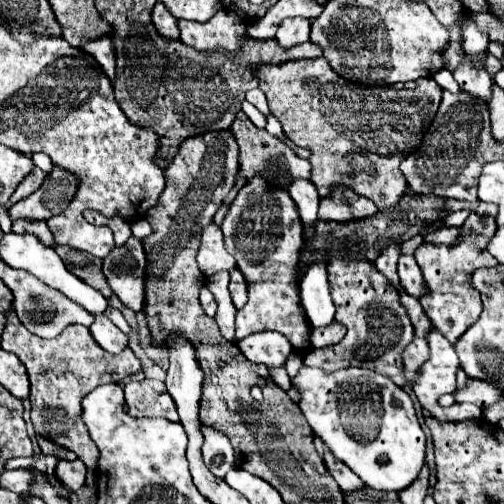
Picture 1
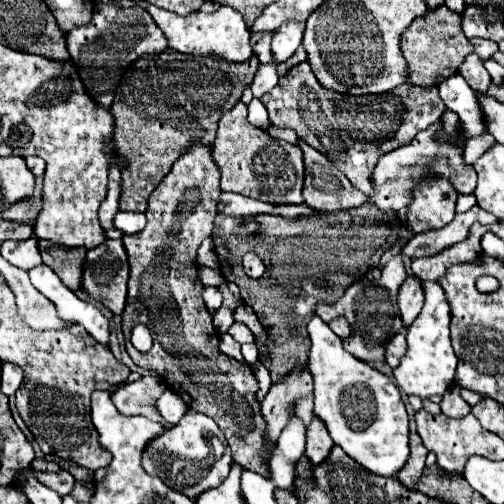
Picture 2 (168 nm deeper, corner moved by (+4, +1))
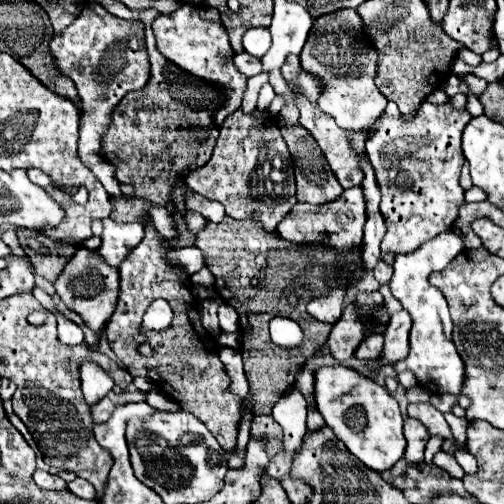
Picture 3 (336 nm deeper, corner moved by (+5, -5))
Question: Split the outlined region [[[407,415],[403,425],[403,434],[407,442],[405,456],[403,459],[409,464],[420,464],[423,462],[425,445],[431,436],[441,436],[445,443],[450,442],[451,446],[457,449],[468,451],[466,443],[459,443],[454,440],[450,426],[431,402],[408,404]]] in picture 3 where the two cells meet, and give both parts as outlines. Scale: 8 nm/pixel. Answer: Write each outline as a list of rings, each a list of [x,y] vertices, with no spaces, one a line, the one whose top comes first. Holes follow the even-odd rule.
[[[431,402],[409,403],[406,409],[408,417],[419,421],[429,431],[430,436],[441,436],[441,438],[444,438],[445,443],[450,442],[451,446],[468,451],[466,443],[459,443],[454,440],[453,433],[450,431],[450,426],[447,425],[444,414],[439,412]]]
[[[406,418],[403,425],[403,434],[407,442],[403,459],[409,464],[423,462],[425,445],[431,436],[429,431],[414,418]]]

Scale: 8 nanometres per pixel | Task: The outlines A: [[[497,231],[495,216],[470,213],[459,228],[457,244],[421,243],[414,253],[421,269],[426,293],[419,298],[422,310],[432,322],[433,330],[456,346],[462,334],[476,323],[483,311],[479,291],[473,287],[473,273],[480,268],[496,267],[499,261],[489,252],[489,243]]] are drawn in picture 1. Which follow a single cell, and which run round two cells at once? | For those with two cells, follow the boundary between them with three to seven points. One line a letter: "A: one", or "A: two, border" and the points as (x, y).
A: one

